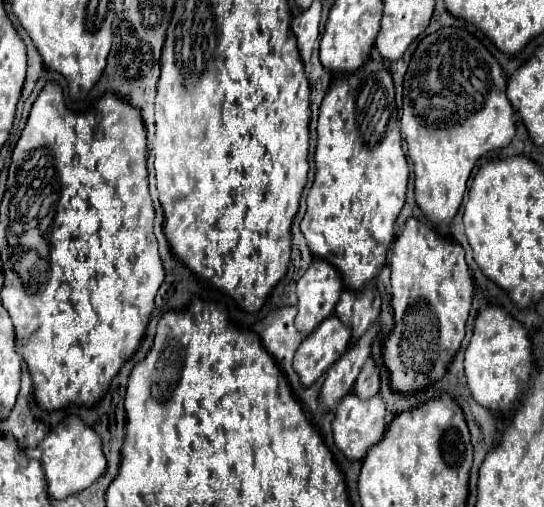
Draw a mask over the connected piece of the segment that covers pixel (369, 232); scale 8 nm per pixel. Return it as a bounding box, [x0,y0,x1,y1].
[300,61,408,291]

